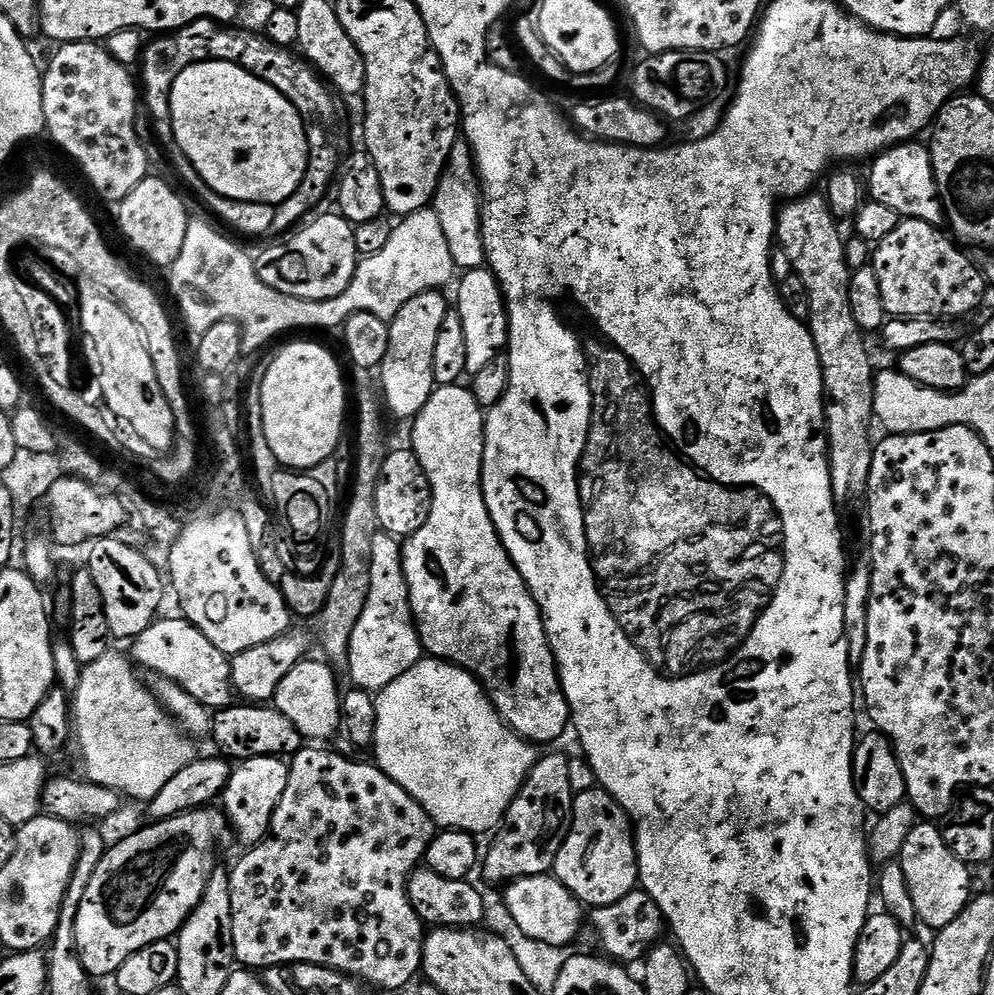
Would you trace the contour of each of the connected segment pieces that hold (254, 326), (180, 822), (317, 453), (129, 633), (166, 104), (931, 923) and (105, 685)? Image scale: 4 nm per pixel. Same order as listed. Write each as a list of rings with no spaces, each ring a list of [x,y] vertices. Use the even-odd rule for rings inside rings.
[[[427,207],[403,217],[393,227],[390,242],[386,242],[384,249],[373,256],[363,257],[357,263],[350,286],[346,286],[338,298],[299,300],[266,286],[264,278],[256,273],[256,262],[251,255],[248,257],[214,225],[196,218],[189,219],[182,254],[178,254],[167,276],[172,296],[193,333],[210,330],[214,322],[235,320],[244,332],[245,353],[251,354],[291,328],[339,329],[359,312],[374,314],[390,322],[398,310],[410,302],[410,298],[416,298],[423,292],[447,289],[447,284],[453,283],[457,272],[442,222],[438,222],[436,211]]]
[[[216,806],[195,808],[192,812],[149,825],[149,828],[130,833],[125,840],[105,851],[98,870],[94,870],[94,878],[90,878],[90,886],[86,886],[86,898],[82,898],[82,906],[78,906],[76,952],[89,977],[111,977],[120,969],[122,962],[130,958],[130,954],[159,940],[171,941],[179,933],[188,915],[198,906],[212,876],[217,863],[216,840],[230,832],[228,817]]]
[[[288,344],[266,364],[259,386],[262,426],[277,465],[314,470],[310,468],[323,460],[331,461],[344,432],[344,376],[339,362],[320,344]]]
[[[115,535],[103,537],[91,545],[92,553],[86,560],[86,566],[90,574],[94,574],[94,582],[98,582],[98,591],[102,594],[102,606],[106,610],[106,622],[110,622],[110,630],[117,641],[125,640],[131,642],[142,634],[161,615],[160,603],[164,600],[164,588],[166,590],[166,580],[160,572],[139,552],[136,548],[131,548],[124,540],[116,540]]]
[[[187,24],[184,28],[179,28],[178,31],[171,34],[161,35],[159,38],[147,45],[142,57],[142,63],[139,65],[138,72],[142,77],[142,88],[147,94],[142,100],[143,107],[148,107],[148,116],[156,123],[156,136],[160,139],[162,147],[168,151],[168,156],[172,159],[172,164],[176,167],[176,172],[189,184],[192,188],[199,189],[201,187],[200,175],[198,170],[194,170],[194,166],[190,162],[190,158],[186,158],[186,154],[182,154],[182,150],[178,146],[178,142],[174,138],[174,126],[172,125],[172,115],[170,114],[170,94],[174,82],[178,78],[178,74],[182,74],[182,70],[186,70],[186,54],[192,63],[192,46],[194,44],[194,25]],[[144,75],[144,80],[143,76]],[[147,91],[147,92],[146,92]]]
[[[932,822],[917,823],[910,830],[910,838],[902,846],[898,857],[902,874],[906,874],[906,886],[910,886],[910,898],[914,898],[916,919],[922,925],[939,930],[950,926],[968,904],[972,892],[972,876],[969,865],[963,864],[946,846],[940,828]]]
[[[110,650],[102,654],[102,658],[81,667],[78,690],[70,700],[74,721],[74,744],[76,742],[80,747],[80,760],[84,763],[85,772],[83,775],[88,783],[106,786],[124,798],[133,796],[136,800],[151,802],[158,790],[162,790],[162,786],[166,786],[166,782],[170,782],[170,778],[178,774],[178,770],[186,770],[186,766],[190,766],[190,762],[197,759],[198,752],[183,727],[156,699],[153,689],[149,685],[147,688],[132,673],[133,663],[125,653],[124,656],[116,650]]]

